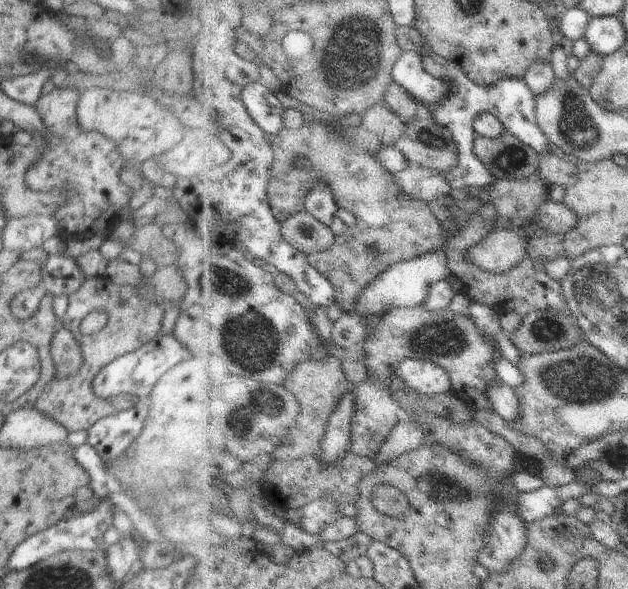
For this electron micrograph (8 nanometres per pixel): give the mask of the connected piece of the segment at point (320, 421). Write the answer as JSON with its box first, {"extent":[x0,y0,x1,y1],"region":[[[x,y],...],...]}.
{"extent":[271,356,359,460],"region":[[[329,356],[325,361],[307,360],[299,363],[297,369],[289,375],[286,386],[301,401],[301,417],[294,431],[271,454],[275,460],[299,460],[321,453],[321,443],[325,441],[334,412],[339,409],[343,397],[347,393],[356,392],[359,387],[358,383],[351,383],[347,379],[344,362],[335,356]]]}

